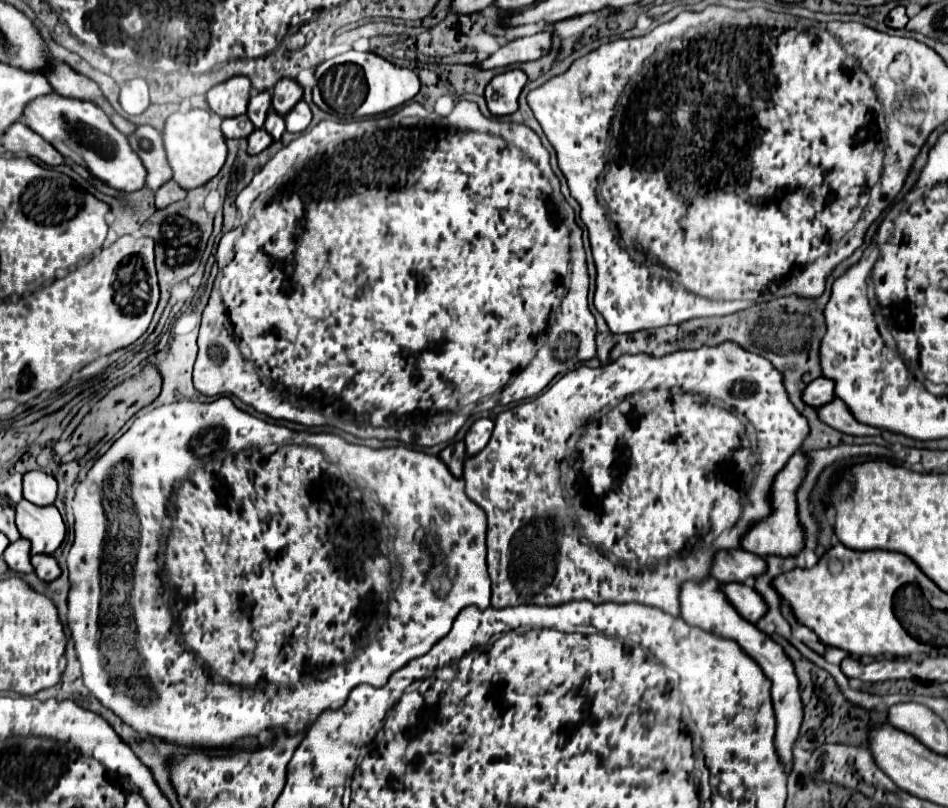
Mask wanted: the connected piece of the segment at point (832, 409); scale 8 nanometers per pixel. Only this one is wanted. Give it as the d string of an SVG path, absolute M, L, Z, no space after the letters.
M832 400L830 404L824 404L822 408L818 408L820 412L820 418L840 430L840 432L846 432L846 434L854 434L854 436L874 436L874 434L880 434L882 430L876 428L876 426L868 426L868 424L862 424L854 418L854 414L850 412L850 408L840 400Z

